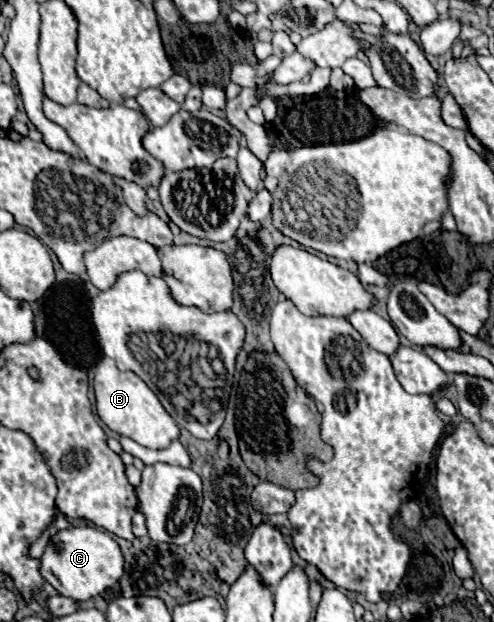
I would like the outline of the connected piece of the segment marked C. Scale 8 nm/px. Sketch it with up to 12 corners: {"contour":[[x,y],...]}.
{"contour":[[88,525],[52,535],[40,575],[88,601],[112,587],[124,557]]}

